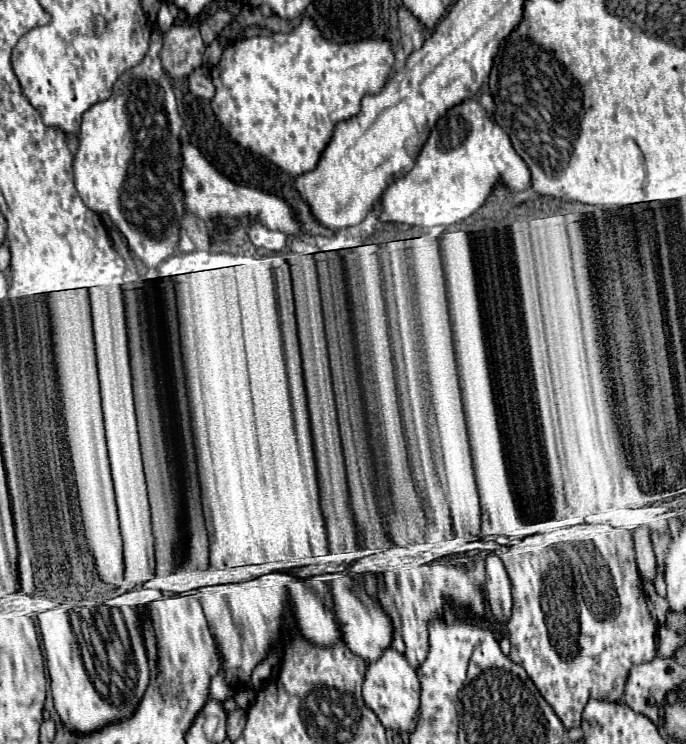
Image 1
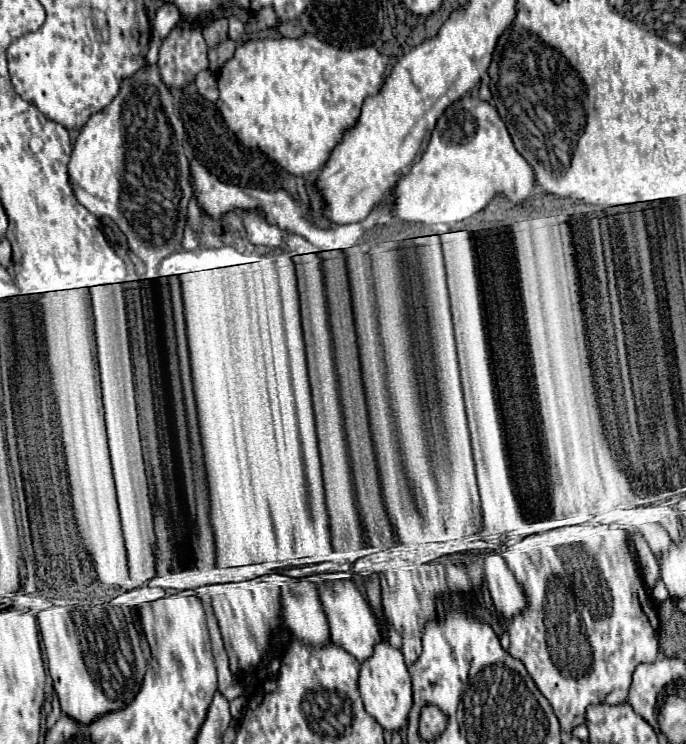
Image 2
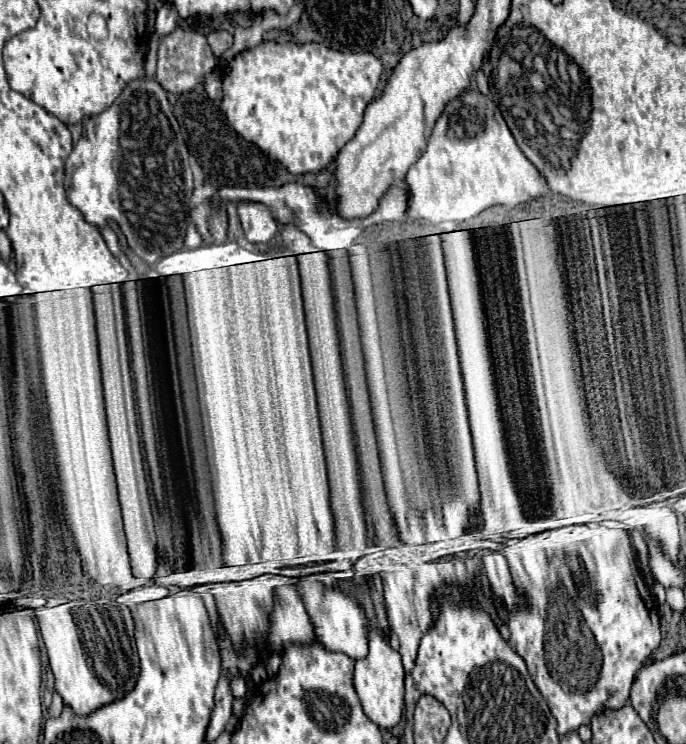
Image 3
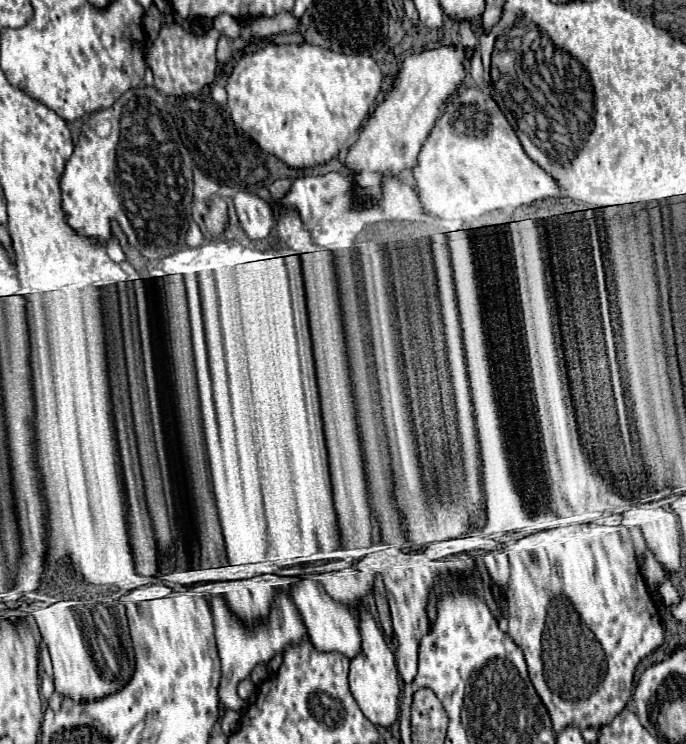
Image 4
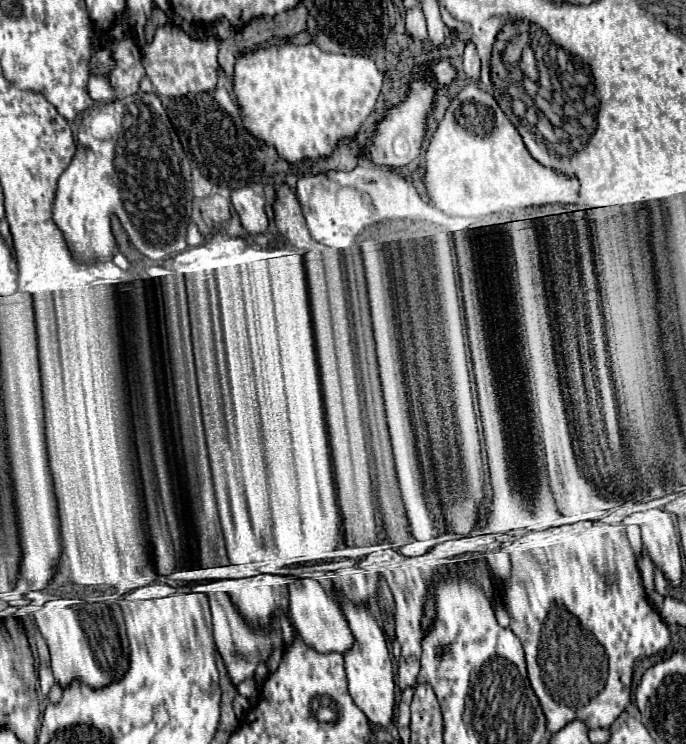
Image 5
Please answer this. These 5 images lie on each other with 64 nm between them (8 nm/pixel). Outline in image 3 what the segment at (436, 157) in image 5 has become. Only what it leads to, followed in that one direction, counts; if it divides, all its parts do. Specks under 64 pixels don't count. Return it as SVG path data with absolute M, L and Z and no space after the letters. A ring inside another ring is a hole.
M464 92L446 104L446 110L438 118L428 138L428 146L422 158L418 158L418 162L408 170L406 180L410 188L408 214L412 218L424 218L432 224L438 224L442 220L470 220L492 206L516 208L518 204L526 204L548 190L546 178L518 148L498 106L482 92Z

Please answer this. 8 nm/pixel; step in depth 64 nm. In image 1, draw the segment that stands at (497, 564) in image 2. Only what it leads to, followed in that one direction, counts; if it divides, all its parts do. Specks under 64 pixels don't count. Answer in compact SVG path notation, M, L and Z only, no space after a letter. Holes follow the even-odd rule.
M490 554L486 558L486 596L494 616L500 622L508 622L512 616L512 604L514 604L512 582L502 560L496 554Z

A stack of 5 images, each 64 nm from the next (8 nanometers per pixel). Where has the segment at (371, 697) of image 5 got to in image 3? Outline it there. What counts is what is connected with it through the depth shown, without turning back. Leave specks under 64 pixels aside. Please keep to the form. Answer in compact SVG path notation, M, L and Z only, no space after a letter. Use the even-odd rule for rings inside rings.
M368 630L368 656L356 660L354 666L354 688L360 698L364 714L380 728L394 728L402 718L404 708L404 670L400 664L400 654L386 644L386 640L374 630Z

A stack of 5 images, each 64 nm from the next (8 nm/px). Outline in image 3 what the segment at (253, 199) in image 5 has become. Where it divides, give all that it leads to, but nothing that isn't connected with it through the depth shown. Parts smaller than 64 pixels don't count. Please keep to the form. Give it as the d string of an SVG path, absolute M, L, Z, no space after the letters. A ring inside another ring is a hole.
M240 200L236 202L236 208L248 242L270 242L276 236L278 222L274 220L268 206L260 202Z

